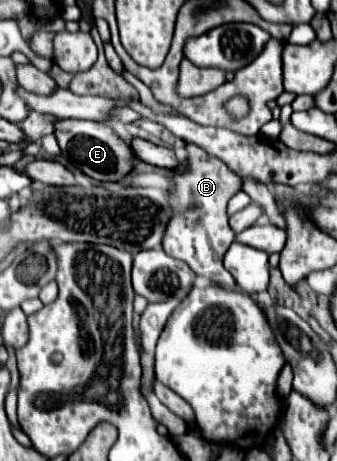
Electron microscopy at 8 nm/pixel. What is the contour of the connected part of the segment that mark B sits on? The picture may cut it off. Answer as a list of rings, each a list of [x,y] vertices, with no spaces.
[[[186,143],[186,155],[186,169],[180,173],[174,171],[170,177],[170,181],[174,183],[174,189],[170,189],[170,207],[174,207],[174,219],[170,219],[170,223],[166,225],[162,247],[170,257],[188,263],[188,267],[196,275],[202,275],[224,289],[234,289],[236,281],[224,269],[222,257],[236,237],[236,233],[228,225],[226,205],[238,193],[242,181],[238,179],[238,175],[234,175],[234,171],[230,171],[230,167],[226,167],[226,163],[214,159],[194,143]]]

